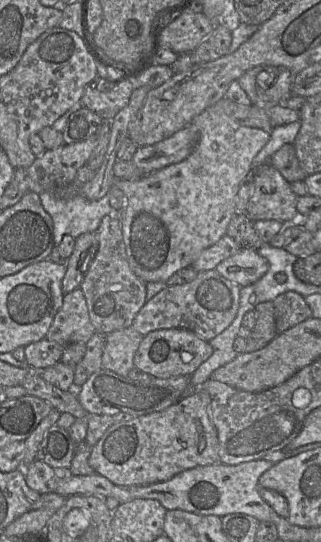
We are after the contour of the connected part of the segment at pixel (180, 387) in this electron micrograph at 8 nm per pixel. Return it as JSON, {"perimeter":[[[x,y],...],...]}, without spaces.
{"perimeter":[[[109,369],[95,371],[86,382],[76,389],[76,395],[89,415],[116,415],[120,412],[133,417],[143,416],[165,410],[183,398],[191,384],[191,376],[174,376],[152,380],[132,380]]]}

